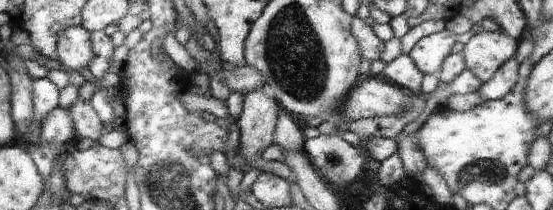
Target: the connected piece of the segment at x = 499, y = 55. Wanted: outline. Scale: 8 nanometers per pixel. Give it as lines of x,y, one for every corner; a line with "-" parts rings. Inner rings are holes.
501,29
474,34
462,52
466,68
481,84
487,83
504,63
515,57
519,44

